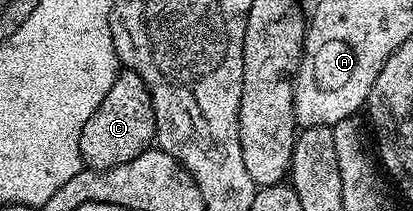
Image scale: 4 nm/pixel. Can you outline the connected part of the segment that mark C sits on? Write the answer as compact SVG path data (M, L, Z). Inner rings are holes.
M119 71L116 82L112 82L112 90L108 90L108 94L104 94L104 102L100 102L96 114L92 114L92 118L88 118L88 122L84 122L84 130L80 134L80 154L83 165L95 172L124 166L124 162L132 162L132 158L147 151L154 139L154 111L150 95L144 86L144 78L140 78L140 74L135 72Z

